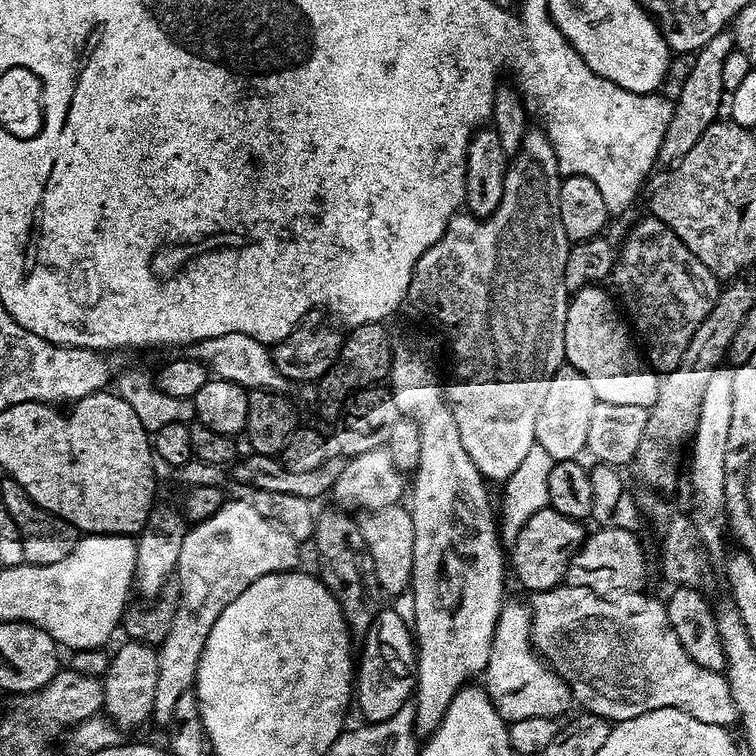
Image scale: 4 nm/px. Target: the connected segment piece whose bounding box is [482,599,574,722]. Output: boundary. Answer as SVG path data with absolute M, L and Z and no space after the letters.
M510 600L500 605L490 658L482 673L482 687L487 690L494 710L498 710L505 722L522 722L522 718L560 718L568 707L573 707L572 691L532 647L529 605Z

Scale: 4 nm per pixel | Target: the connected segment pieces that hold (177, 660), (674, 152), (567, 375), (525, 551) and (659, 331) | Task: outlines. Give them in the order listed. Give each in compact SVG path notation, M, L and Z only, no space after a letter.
M247 500L225 502L210 518L197 520L187 529L185 541L182 542L181 553L178 554L178 566L174 573L180 585L180 601L174 614L174 622L170 625L170 634L158 646L158 686L154 689L154 706L151 719L157 720L160 726L170 722L170 714L174 714L174 705L178 697L193 691L198 674L198 662L202 658L202 650L206 650L206 638L210 638L210 630L214 630L214 622L218 622L218 614L250 586L258 578L271 572L291 572L300 560L301 541L296 540L278 522L270 522L270 518L262 518L258 510Z
M731 31L716 32L707 37L700 49L692 56L690 75L686 77L686 83L682 86L682 94L670 108L670 126L666 126L666 134L662 137L659 159L679 162L685 154L702 138L702 134L711 124L717 123L722 105L726 100L726 93L722 86L722 62L726 62L726 54L734 51L734 41Z
M565 366L558 369L554 378L550 378L550 387L538 410L538 418L534 418L534 434L536 444L550 454L553 462L558 460L575 460L588 447L586 434L590 427L590 417L594 406L597 404L594 390L590 387L590 381L586 374L578 369Z
M546 507L538 514L530 514L522 530L518 530L515 540L510 544L510 572L529 593L545 592L565 583L568 574L568 563L578 551L586 535L585 525L578 520L558 514L558 510Z
M651 214L645 216L645 220L638 221L629 230L624 245L619 245L610 284L616 287L615 299L622 305L642 345L648 367L657 374L663 374L680 366L682 354L686 354L686 346L690 346L690 338L694 338L694 330L706 318L706 314L714 310L714 302L720 296L722 284L705 264L698 262L698 258L680 241L678 234L670 230L670 226Z

